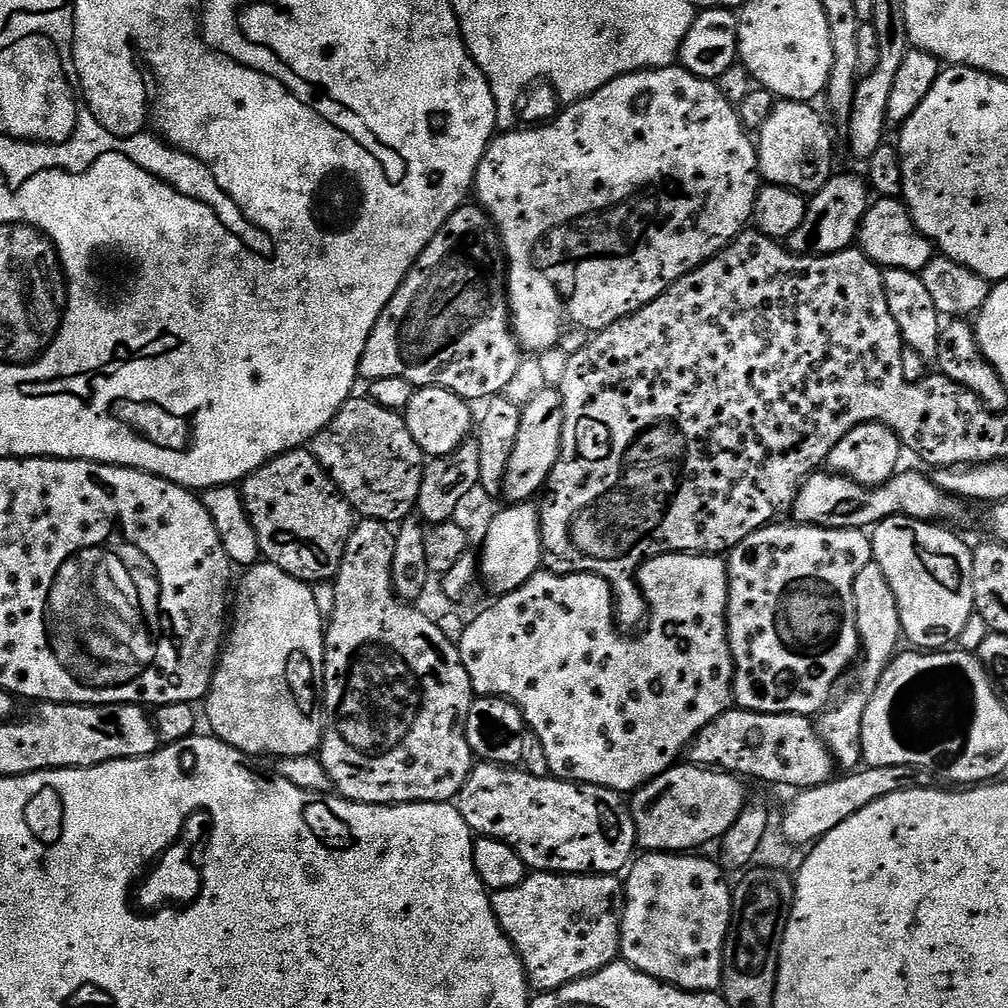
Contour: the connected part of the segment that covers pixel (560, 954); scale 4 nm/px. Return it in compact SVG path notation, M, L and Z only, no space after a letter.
M532 872L524 877L518 886L510 890L498 890L492 892L492 909L498 918L500 928L508 936L508 940L516 948L520 960L524 963L524 968L528 972L529 985L537 993L553 992L562 986L566 986L575 980L581 980L583 976L592 976L598 970L602 970L606 965L612 964L620 956L620 924L624 921L624 898L626 895L625 885L621 877L616 874L561 874L559 872Z

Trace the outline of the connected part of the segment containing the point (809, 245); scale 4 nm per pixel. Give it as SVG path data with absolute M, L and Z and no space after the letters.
M833 175L832 179L826 182L826 186L822 186L822 190L808 200L802 226L786 241L788 251L828 256L832 252L842 251L843 248L853 247L857 243L860 226L870 205L869 185L861 180L856 176Z

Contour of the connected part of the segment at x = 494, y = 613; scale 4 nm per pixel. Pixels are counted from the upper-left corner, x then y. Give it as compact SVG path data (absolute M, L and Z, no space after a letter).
M668 552L664 556L655 556L653 560L647 560L644 564L641 564L638 569L638 581L641 590L644 592L645 600L648 603L648 616L646 621L646 627L639 633L640 637L637 638L636 644L640 648L700 648L700 700L692 693L692 684L688 681L688 668L684 664L676 664L676 660L672 656L667 656L664 652L643 652L642 649L636 648L633 652L620 652L616 653L612 648L628 648L632 644L631 635L625 634L617 625L614 623L614 611L613 611L613 588L601 576L593 576L590 572L575 572L569 576L560 576L556 572L549 572L547 570L541 570L536 572L530 579L525 582L518 590L513 592L505 592L499 597L500 600L497 604L489 606L485 612L477 614L473 620L467 621L462 638L458 642L460 650L460 657L462 658L462 666L466 666L466 674L470 674L470 682L472 683L472 691L477 697L481 696L502 696L505 700L511 700L512 703L517 704L520 708L520 712L524 715L525 725L530 729L534 735L540 739L540 748L544 751L544 760L548 763L548 768L553 777L557 780L570 780L574 784L593 784L599 788L608 788L612 792L618 792L621 794L631 794L636 791L637 788L641 788L643 784L649 784L650 781L655 778L658 774L662 774L666 769L673 767L681 759L682 753L691 745L692 740L695 738L696 733L700 731L702 725L714 722L714 718L718 718L722 713L728 711L729 708L733 707L734 697L732 695L732 679L736 677L736 663L732 661L732 650L728 645L728 566L727 563L719 555L716 554L693 554L691 552Z

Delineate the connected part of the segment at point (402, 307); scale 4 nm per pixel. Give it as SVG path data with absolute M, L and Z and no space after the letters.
M465 203L450 217L436 232L436 236L422 250L422 254L416 259L408 276L396 293L390 298L390 302L382 310L370 338L366 342L366 350L360 359L360 376L365 381L371 382L378 378L406 378L406 382L415 384L417 388L445 388L462 399L469 402L487 401L496 398L503 393L506 386L510 386L510 378L518 374L518 368L522 361L522 349L520 341L516 339L516 333L510 327L510 307L508 304L508 290L506 287L506 257L504 245L500 243L500 234L496 225L492 223L491 216L483 208L475 203Z

